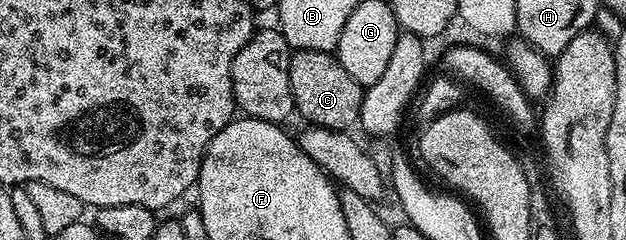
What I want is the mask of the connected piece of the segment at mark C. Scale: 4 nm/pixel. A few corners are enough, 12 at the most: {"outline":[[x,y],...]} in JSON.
{"outline":[[293,50],[296,111],[313,127],[359,124],[365,88],[335,54]]}

